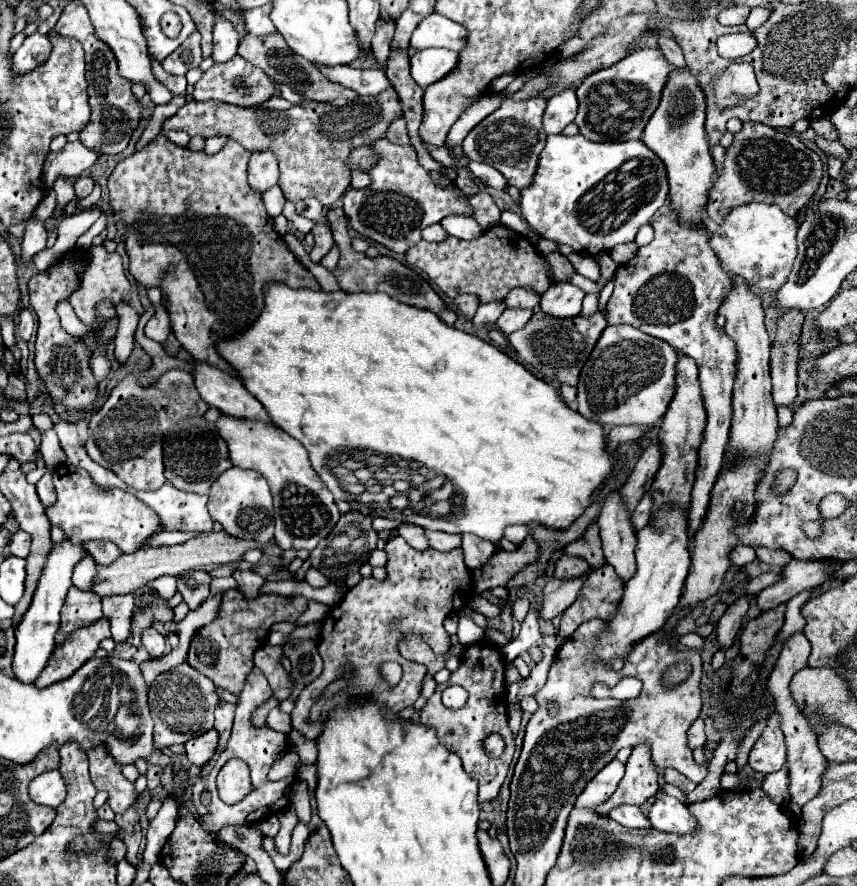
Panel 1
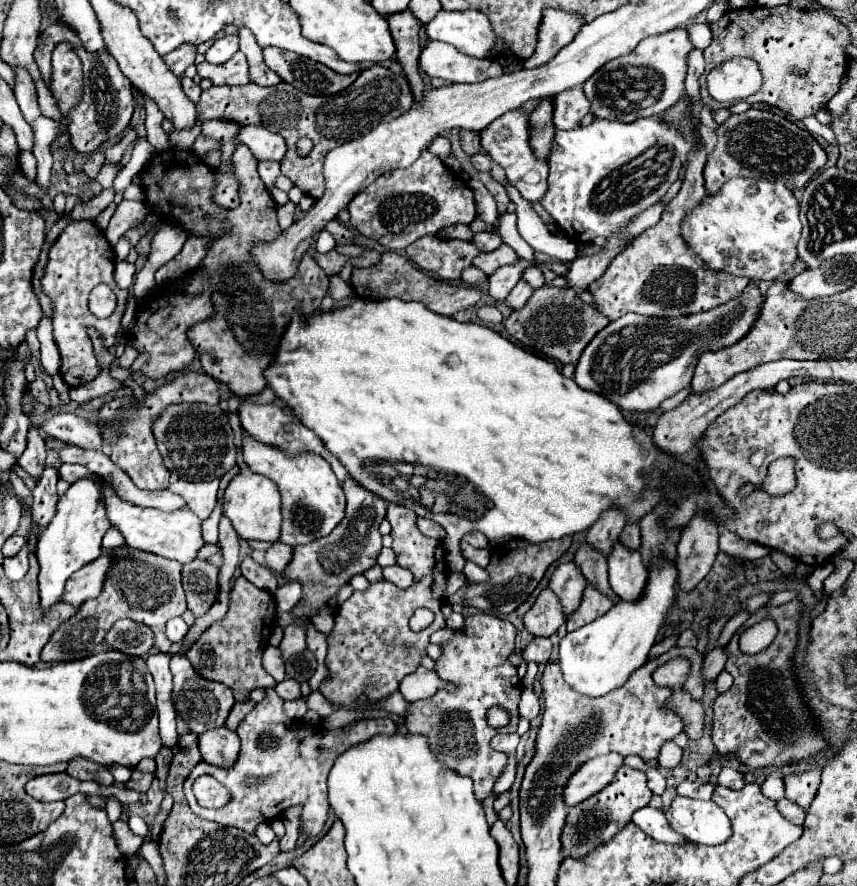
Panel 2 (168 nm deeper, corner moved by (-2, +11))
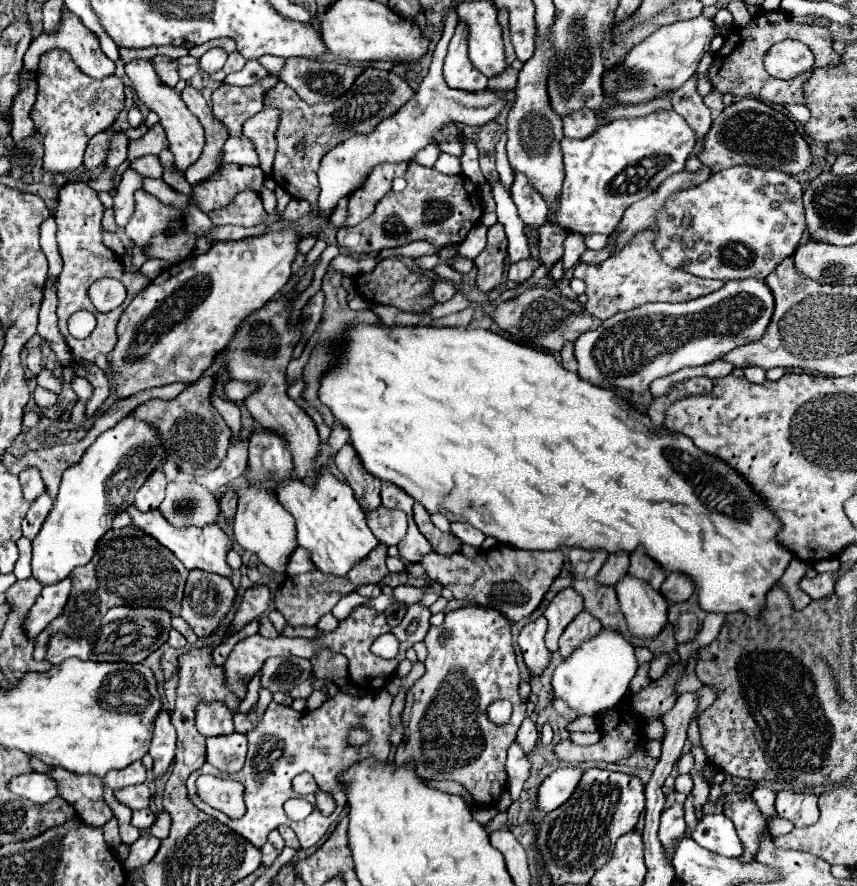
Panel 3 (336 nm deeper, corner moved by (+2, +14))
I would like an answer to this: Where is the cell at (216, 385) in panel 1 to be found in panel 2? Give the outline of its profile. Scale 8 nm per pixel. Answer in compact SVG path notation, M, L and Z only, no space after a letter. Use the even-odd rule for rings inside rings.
M240 397L238 417L240 417L242 427L244 427L250 435L254 435L258 441L262 441L262 443L276 445L276 447L280 447L280 449L284 449L284 451L288 451L288 453L292 453L292 455L296 455L296 453L300 453L300 451L314 451L314 453L322 455L326 461L332 463L332 467L336 467L334 471L336 471L336 475L340 477L340 483L344 481L346 471L340 471L342 465L338 465L338 459L336 459L332 453L326 451L326 447L324 447L324 443L320 441L320 437L316 437L316 433L314 433L312 429L300 425L300 421L298 421L296 417L288 415L288 411L284 411L280 405L276 405L276 403L252 403L250 397Z

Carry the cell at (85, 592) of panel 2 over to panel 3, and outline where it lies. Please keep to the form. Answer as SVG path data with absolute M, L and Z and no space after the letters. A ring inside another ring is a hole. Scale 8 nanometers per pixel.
M66 578L58 584L52 584L52 586L44 586L44 590L40 592L38 600L34 602L34 606L30 608L30 612L24 620L24 634L30 640L36 640L40 630L44 630L44 626L48 626L62 612L70 590L72 590L70 578Z

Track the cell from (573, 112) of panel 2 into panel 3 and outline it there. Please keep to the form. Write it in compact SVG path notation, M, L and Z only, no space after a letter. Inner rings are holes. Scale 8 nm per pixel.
M582 108L582 110L566 116L562 122L564 122L564 136L576 138L576 140L588 138L588 134L596 132L596 126L598 126L596 112L588 110L588 108Z

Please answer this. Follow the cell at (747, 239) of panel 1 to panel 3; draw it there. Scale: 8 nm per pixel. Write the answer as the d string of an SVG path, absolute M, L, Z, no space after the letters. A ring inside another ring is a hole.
M732 166L732 168L726 168L726 170L720 170L716 174L710 174L708 180L704 180L702 184L698 186L692 186L688 190L678 190L674 192L666 202L664 206L658 210L656 214L656 222L654 222L654 230L656 230L656 238L654 238L654 250L660 254L660 258L672 266L672 268L680 268L680 270L686 270L688 274L694 274L698 278L714 278L714 280L744 280L744 278L756 278L756 280L764 280L784 258L792 256L804 230L806 230L806 222L804 222L804 204L802 204L802 184L798 182L796 176L790 176L790 174L784 174L780 170L764 170L764 168L754 168L754 166Z

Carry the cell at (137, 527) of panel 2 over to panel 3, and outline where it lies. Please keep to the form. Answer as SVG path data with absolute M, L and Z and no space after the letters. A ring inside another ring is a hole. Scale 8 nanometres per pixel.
M134 506L128 508L130 516L132 516L132 522L144 530L146 534L150 534L152 538L156 538L162 546L166 546L170 552L174 552L178 556L178 560L188 568L188 570L194 570L194 568L200 568L200 570L206 570L206 572L212 572L212 574L220 574L220 576L226 576L230 578L232 576L232 568L228 566L226 562L226 556L228 552L232 550L232 540L224 534L224 530L218 526L218 524L212 524L212 526L204 526L204 528L196 528L196 526L184 526L184 528L174 528L172 524L166 522L166 518L158 512L158 510L152 510L152 512L140 512L136 510Z

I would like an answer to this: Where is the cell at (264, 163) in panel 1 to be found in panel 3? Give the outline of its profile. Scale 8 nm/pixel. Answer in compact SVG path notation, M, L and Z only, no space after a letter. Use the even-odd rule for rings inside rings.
M266 106L256 116L248 118L244 124L244 136L252 138L256 152L260 156L260 168L264 174L272 172L272 160L276 154L276 128L280 118L280 108Z

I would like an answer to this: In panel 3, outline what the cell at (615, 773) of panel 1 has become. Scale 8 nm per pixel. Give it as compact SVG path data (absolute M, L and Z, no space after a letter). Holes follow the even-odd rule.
M560 768L554 770L550 776L546 776L544 782L538 786L536 810L540 812L540 816L562 806L562 802L566 802L572 796L576 784L580 782L580 776L582 770L578 768Z

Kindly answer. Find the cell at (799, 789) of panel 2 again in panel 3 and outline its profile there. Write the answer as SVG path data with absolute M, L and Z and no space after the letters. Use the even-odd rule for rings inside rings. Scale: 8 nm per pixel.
M778 792L776 794L776 810L782 818L790 820L796 828L812 826L818 820L818 798L812 794L794 794L794 792Z

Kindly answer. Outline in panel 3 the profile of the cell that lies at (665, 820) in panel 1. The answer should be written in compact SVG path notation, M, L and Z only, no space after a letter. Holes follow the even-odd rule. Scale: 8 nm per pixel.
M704 814L692 838L706 850L726 858L740 858L740 854L744 854L744 844L724 814Z

